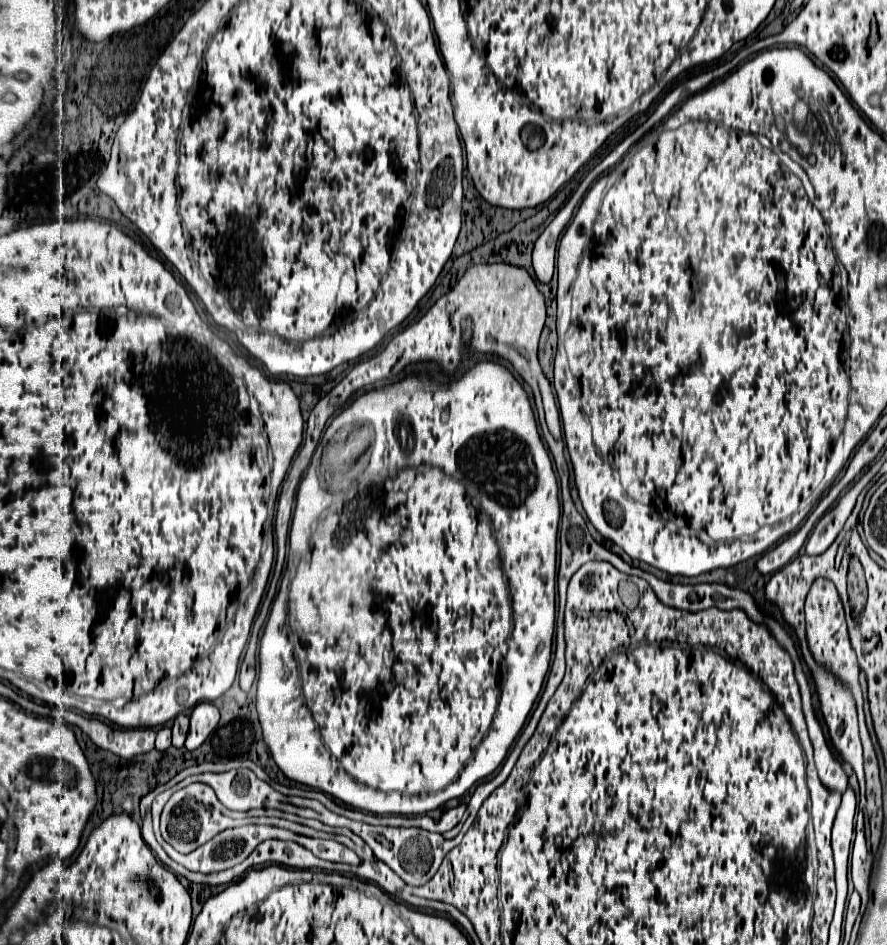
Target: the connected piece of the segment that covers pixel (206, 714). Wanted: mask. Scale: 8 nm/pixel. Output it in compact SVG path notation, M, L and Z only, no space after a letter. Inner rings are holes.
M198 703L190 715L190 733L186 739L186 749L198 749L208 735L216 729L220 721L220 711L212 703Z

